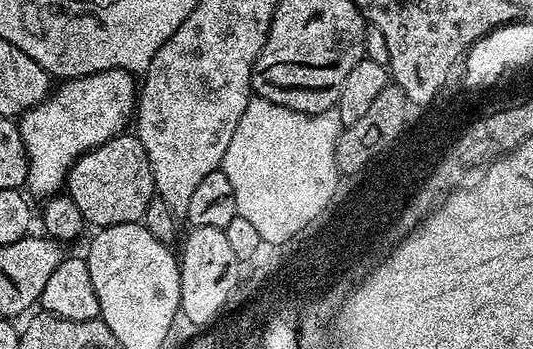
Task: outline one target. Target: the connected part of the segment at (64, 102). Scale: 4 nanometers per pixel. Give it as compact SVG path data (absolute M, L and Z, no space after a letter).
M107 69L85 77L64 79L57 85L60 86L57 89L55 86L44 100L39 101L33 109L25 111L18 121L28 156L26 189L33 198L36 196L40 197L39 199L47 199L57 196L65 188L72 164L83 153L88 153L110 139L114 139L119 133L125 132L134 121L138 100L138 81L125 69Z

